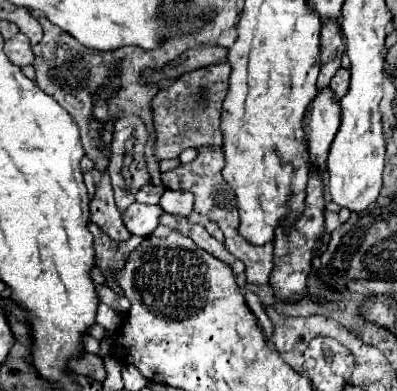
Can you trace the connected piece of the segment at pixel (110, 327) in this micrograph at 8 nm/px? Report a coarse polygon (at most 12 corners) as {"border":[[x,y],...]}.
{"border":[[103,303],[98,306],[95,322],[108,331],[116,331],[120,320]]}

